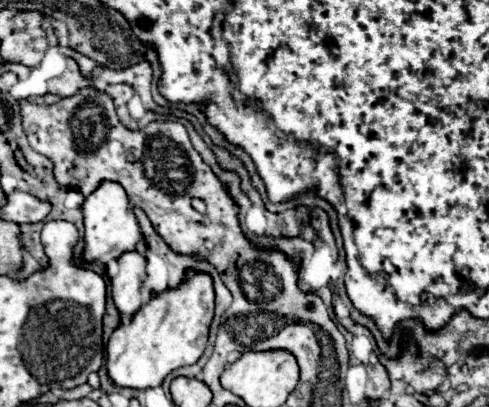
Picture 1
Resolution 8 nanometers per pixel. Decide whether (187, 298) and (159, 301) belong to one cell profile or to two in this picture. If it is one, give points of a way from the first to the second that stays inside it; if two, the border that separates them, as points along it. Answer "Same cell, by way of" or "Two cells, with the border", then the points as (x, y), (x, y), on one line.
Same cell, by way of (173, 297)

